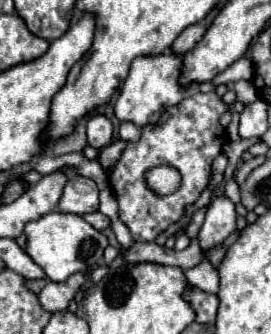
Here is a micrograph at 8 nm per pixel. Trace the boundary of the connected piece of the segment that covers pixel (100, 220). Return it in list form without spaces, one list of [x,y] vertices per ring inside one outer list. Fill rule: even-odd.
[[[96,211],[96,213],[88,213],[88,215],[84,215],[84,219],[86,219],[88,223],[92,223],[92,227],[96,227],[98,231],[110,227],[110,219],[108,219],[106,215],[102,215],[100,211]]]

